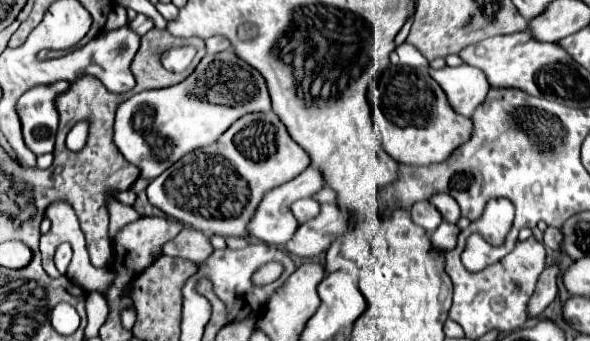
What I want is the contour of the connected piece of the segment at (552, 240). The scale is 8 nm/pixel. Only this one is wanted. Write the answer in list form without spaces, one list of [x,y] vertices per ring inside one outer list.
[[[547,227],[545,237],[543,237],[543,245],[549,247],[551,251],[563,255],[563,253],[561,253],[561,241],[563,241],[563,233],[561,233],[561,229],[557,229],[557,227]]]

